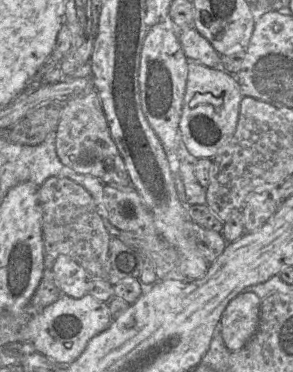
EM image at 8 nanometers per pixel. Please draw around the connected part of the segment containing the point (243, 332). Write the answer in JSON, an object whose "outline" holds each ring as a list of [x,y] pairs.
{"outline":[[[242,292],[227,304],[218,330],[230,352],[241,349],[256,332],[260,304],[261,299],[252,292]]]}

